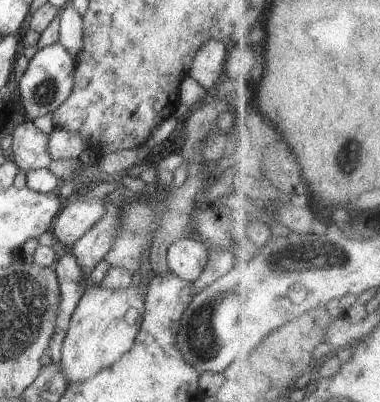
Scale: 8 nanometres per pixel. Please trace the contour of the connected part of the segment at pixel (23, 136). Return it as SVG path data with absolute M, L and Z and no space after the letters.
M24 121L12 132L12 158L20 170L47 169L53 158L48 152L49 135L35 127L32 121Z

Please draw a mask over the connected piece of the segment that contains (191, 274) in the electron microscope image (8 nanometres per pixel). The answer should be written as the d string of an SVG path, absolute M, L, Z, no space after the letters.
M200 238L178 239L167 250L169 270L179 279L193 283L206 268L208 251L207 244Z

